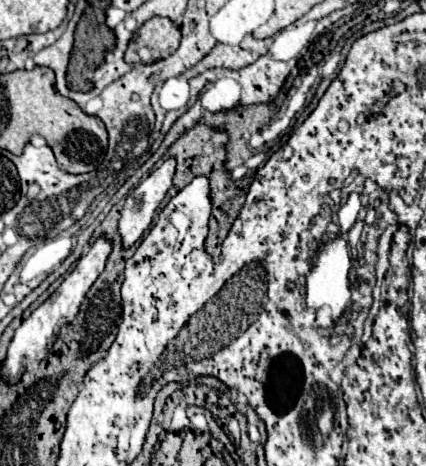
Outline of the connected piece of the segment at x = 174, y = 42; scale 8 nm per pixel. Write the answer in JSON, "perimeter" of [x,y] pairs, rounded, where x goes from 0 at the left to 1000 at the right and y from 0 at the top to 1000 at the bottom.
{"perimeter":[[[357,36],[347,41],[310,79],[291,127],[300,135],[329,135],[324,105],[362,105],[376,122],[404,118],[423,97],[423,62],[394,36]]]}

